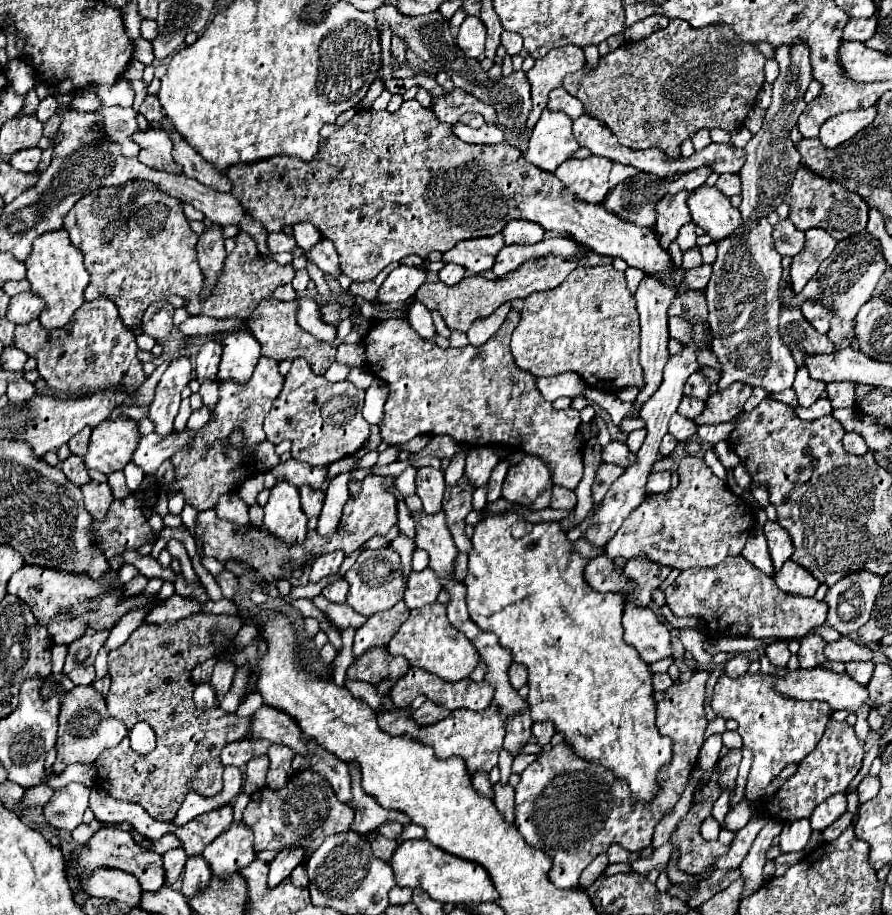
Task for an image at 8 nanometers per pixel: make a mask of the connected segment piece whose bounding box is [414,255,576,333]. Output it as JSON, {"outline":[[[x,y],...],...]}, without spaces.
{"outline":[[[548,255],[548,257],[526,261],[524,265],[520,265],[518,269],[514,269],[512,273],[508,273],[506,277],[492,279],[492,281],[484,279],[482,275],[474,275],[474,277],[464,277],[454,287],[442,285],[440,281],[436,281],[436,283],[424,283],[422,289],[418,289],[418,293],[414,295],[414,301],[422,303],[428,311],[440,313],[440,317],[444,319],[444,323],[448,325],[448,329],[466,333],[472,323],[476,323],[478,319],[490,317],[502,303],[512,301],[512,299],[526,299],[534,291],[554,289],[554,285],[560,285],[574,267],[576,267],[576,261],[574,259],[564,259],[564,257]]]}

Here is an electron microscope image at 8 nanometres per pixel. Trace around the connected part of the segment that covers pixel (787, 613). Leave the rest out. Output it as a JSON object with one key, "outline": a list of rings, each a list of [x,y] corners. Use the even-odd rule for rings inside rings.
{"outline":[[[726,557],[722,565],[710,569],[686,569],[666,589],[666,603],[676,617],[700,617],[706,621],[710,637],[776,637],[776,645],[766,649],[776,667],[786,667],[790,639],[800,639],[810,629],[826,621],[828,605],[814,597],[798,597],[780,591],[772,577],[750,565],[744,557]]]}

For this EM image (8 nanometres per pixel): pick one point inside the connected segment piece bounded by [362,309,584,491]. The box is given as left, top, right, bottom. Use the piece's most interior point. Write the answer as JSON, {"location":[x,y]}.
{"location":[478,396]}

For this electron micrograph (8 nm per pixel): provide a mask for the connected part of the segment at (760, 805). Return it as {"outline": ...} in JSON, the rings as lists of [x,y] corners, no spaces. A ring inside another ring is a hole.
{"outline":[[[828,721],[824,737],[820,739],[820,743],[816,745],[816,749],[804,757],[798,765],[798,771],[786,781],[786,785],[774,795],[774,799],[758,799],[756,801],[756,809],[760,811],[760,815],[768,815],[774,817],[776,821],[796,821],[802,817],[810,817],[812,811],[826,801],[828,797],[836,795],[836,793],[844,793],[850,785],[850,781],[856,777],[856,773],[862,767],[862,759],[864,759],[864,749],[866,743],[860,741],[854,733],[854,727],[850,727],[846,721],[838,723],[838,721]]]}

